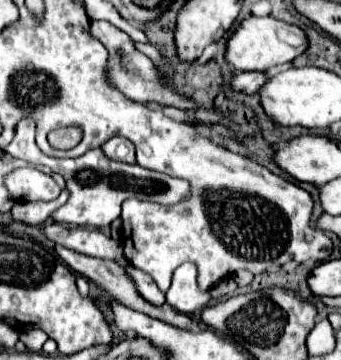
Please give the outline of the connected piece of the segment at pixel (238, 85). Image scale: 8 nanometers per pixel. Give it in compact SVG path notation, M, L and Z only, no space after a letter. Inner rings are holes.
M233 72L233 78L229 82L229 88L235 92L255 94L259 90L259 82L267 80L263 72Z

